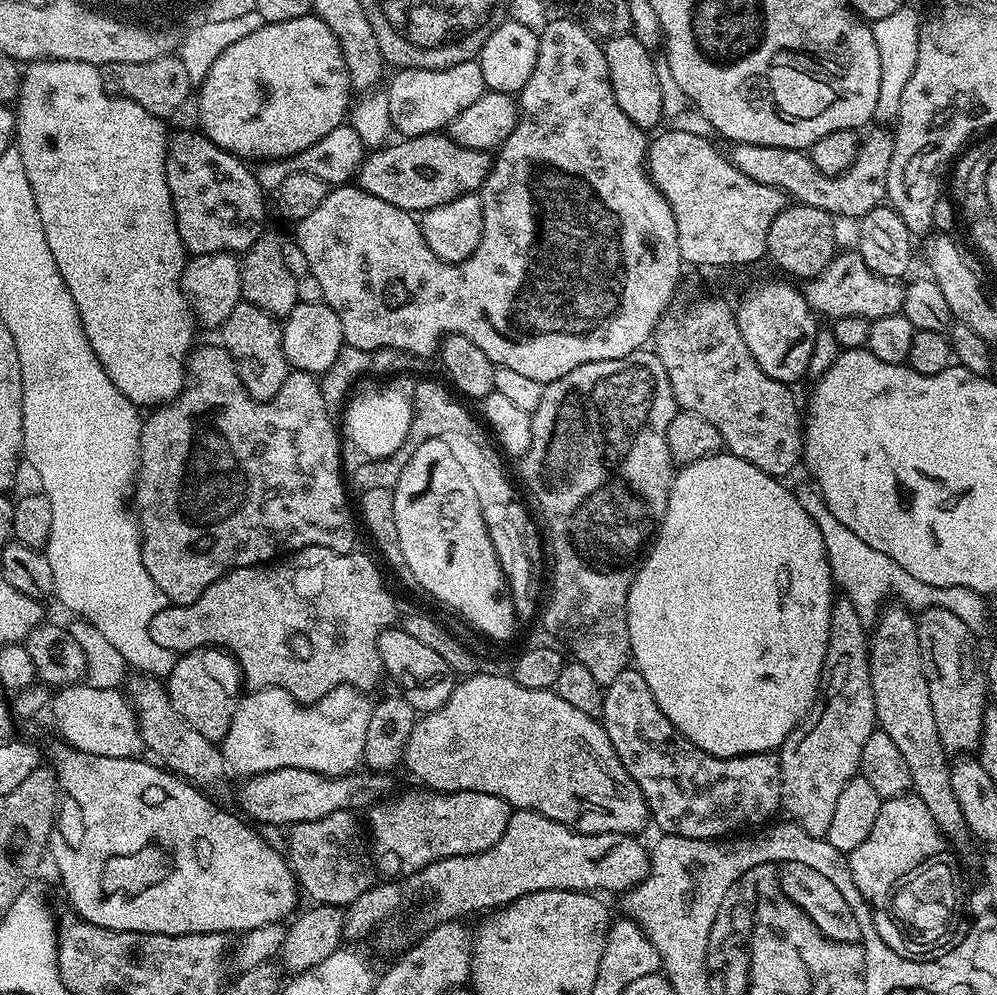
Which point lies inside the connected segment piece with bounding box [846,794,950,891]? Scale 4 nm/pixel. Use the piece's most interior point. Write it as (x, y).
(905, 831)

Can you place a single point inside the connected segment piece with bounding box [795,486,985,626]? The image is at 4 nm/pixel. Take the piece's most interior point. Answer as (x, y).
(867, 577)

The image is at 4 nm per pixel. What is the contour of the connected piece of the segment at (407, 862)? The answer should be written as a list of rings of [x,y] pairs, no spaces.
[[[419,791],[420,792],[404,792],[401,796],[393,795],[391,798],[385,798],[371,805],[371,807],[367,809],[366,815],[368,815],[368,824],[366,820],[366,828],[370,833],[370,851],[374,861],[374,867],[381,877],[400,878],[396,876],[408,876],[408,878],[412,878],[415,877],[416,873],[420,872],[423,868],[433,864],[435,860],[450,858],[451,856],[469,856],[470,854],[478,854],[482,850],[492,848],[494,846],[494,842],[498,842],[498,838],[502,838],[502,830],[506,830],[506,822],[510,815],[510,805],[508,805],[502,798],[494,798],[494,794],[482,794],[481,792]]]

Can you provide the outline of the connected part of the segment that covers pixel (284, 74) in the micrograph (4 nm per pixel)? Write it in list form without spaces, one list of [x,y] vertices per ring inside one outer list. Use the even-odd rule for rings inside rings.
[[[314,14],[290,18],[286,22],[274,22],[273,24],[264,22],[254,30],[254,34],[246,34],[246,38],[238,38],[238,42],[226,46],[226,50],[222,50],[222,54],[218,54],[218,58],[214,58],[214,66],[210,66],[206,78],[198,85],[198,95],[195,97],[195,100],[197,99],[196,112],[200,115],[198,128],[210,138],[210,142],[214,142],[222,150],[233,152],[245,161],[286,160],[289,156],[296,156],[302,150],[306,150],[306,146],[314,146],[314,142],[318,142],[318,138],[326,138],[326,134],[330,134],[330,130],[345,123],[353,96],[354,89],[350,82],[350,74],[346,70],[346,58],[342,58],[342,46],[338,46],[338,38],[334,38],[334,34],[330,30],[330,26],[326,26],[326,22],[322,22]]]

